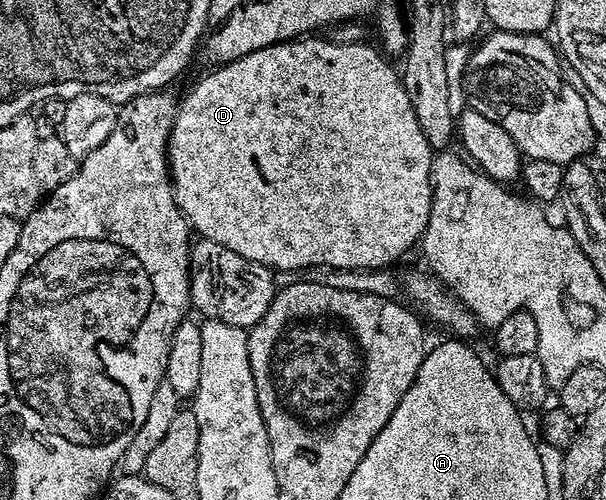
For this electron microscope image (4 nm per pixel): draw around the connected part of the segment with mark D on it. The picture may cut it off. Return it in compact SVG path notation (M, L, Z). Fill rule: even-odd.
M300 37L294 41L286 43L275 43L271 47L265 49L257 49L253 53L249 53L245 57L235 59L232 63L225 63L216 66L215 71L211 71L191 92L187 95L187 100L182 100L181 106L178 108L175 116L175 125L171 130L171 139L167 142L167 161L169 164L169 174L173 180L175 189L175 206L183 211L183 215L187 218L188 224L202 238L211 239L239 253L249 261L259 262L263 266L274 269L275 271L297 271L306 272L306 267L310 269L318 269L321 267L332 267L333 269L349 269L350 271L377 271L380 269L390 268L390 263L395 263L411 246L418 244L422 240L423 235L427 232L429 219L431 217L431 192L433 190L433 148L419 122L417 121L417 113L413 109L413 105L409 101L409 93L405 93L403 81L398 70L395 71L382 59L384 56L378 50L374 51L371 47L366 47L366 42L358 43L340 43L327 39L315 39L319 37Z

